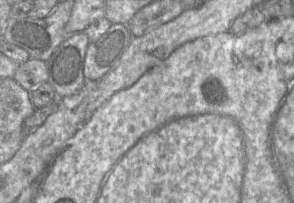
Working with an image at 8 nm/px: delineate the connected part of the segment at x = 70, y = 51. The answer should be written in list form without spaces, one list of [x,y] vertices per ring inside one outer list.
[[[84,32],[71,34],[46,61],[47,83],[53,88],[58,98],[76,94],[85,84],[83,67],[89,43]]]

